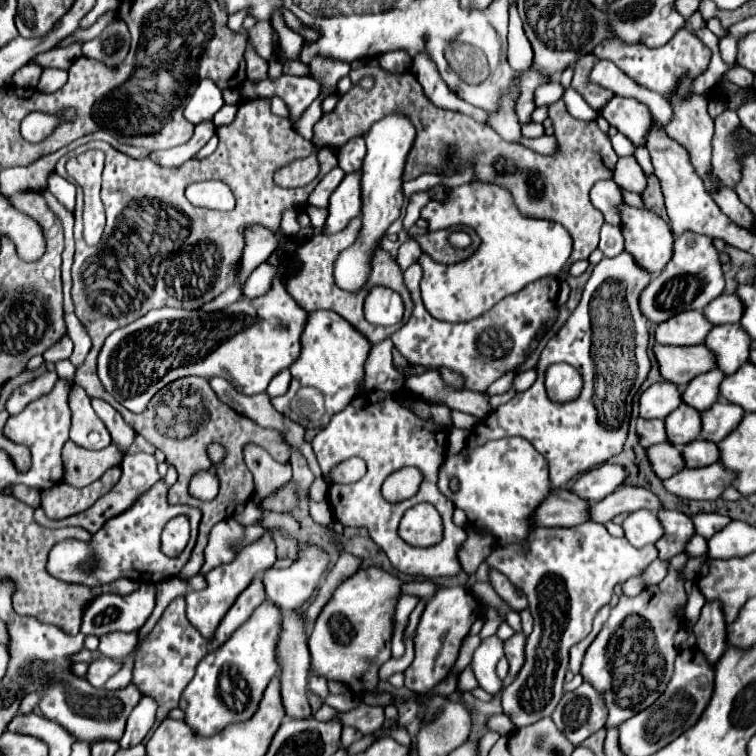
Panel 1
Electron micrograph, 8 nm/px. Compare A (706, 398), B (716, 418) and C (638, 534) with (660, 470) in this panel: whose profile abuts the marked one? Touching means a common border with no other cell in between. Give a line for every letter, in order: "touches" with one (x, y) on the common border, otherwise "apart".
A: apart
B: apart
C: apart

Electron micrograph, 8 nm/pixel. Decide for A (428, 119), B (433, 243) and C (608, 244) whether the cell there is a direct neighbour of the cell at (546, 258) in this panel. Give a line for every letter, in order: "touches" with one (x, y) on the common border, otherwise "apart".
A: touches (533, 216)
B: touches (462, 259)
C: apart

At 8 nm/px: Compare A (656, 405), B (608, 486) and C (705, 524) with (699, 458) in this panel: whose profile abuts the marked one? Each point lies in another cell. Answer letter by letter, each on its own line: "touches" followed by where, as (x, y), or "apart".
A: apart
B: apart
C: apart

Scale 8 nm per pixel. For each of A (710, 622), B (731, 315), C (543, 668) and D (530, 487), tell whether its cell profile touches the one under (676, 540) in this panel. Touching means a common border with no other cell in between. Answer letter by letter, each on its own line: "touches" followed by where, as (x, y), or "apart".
A: apart
B: apart
C: touches (657, 550)
D: apart

